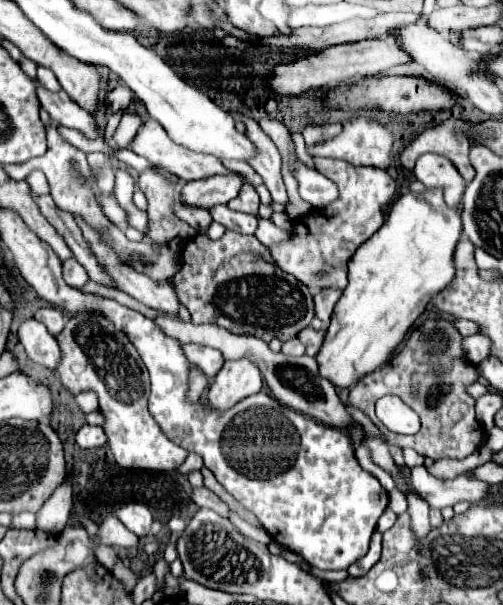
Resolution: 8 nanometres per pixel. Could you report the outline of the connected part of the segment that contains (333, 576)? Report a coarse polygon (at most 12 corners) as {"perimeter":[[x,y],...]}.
{"perimeter":[[313,566],[315,577],[325,582],[341,582],[347,570],[322,571]]}

